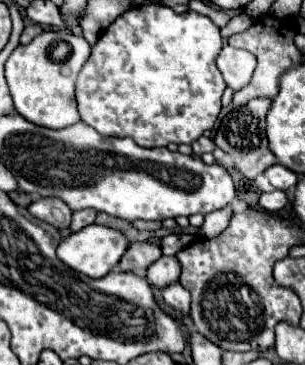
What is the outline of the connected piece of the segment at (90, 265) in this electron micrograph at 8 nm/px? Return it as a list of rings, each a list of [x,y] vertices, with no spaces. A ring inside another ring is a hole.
[[[91,224],[91,226],[83,228],[81,232],[75,232],[69,238],[65,238],[57,248],[57,256],[69,268],[73,268],[77,272],[83,272],[91,278],[103,278],[105,274],[109,274],[119,264],[119,260],[125,254],[127,246],[129,246],[129,240],[125,238],[125,234],[121,230],[101,226],[101,224]]]

